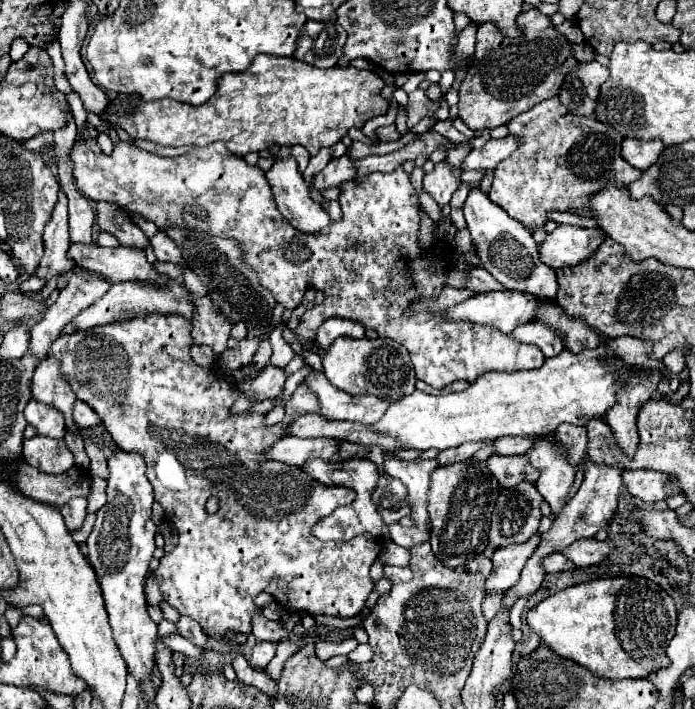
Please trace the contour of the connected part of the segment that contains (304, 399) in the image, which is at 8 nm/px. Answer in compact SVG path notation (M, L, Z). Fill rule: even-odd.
M298 387L296 393L288 399L284 421L290 423L292 417L296 417L300 413L318 413L318 401L316 401L314 393L310 393L310 389L306 389L306 387Z

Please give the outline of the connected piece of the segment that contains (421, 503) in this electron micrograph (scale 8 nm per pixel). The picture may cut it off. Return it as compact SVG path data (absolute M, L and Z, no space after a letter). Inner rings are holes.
M386 453L384 467L390 467L390 475L398 477L406 489L410 499L410 519L416 527L430 525L430 517L426 511L428 491L430 491L430 475L438 467L436 459L414 459L414 461L400 461L392 453Z

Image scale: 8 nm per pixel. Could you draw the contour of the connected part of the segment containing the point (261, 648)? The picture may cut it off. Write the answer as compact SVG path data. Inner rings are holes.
M260 641L254 645L252 649L252 659L250 659L250 665L256 667L256 669L264 669L270 659L274 657L276 653L276 643L266 643L266 641Z

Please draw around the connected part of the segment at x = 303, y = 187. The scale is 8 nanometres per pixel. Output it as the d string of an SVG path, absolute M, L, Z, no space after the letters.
M280 159L272 165L270 171L266 171L266 179L272 187L272 193L274 193L274 201L280 209L280 213L290 221L290 225L306 235L318 235L322 229L326 229L328 225L332 225L332 219L330 215L322 209L320 203L316 203L312 197L310 197L310 191L308 191L308 185L302 177L302 173L298 171L298 165L294 163L294 159Z

